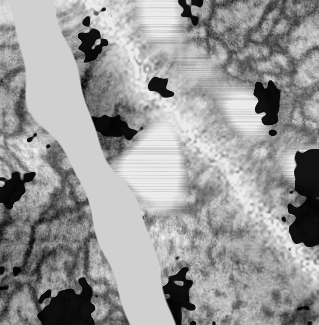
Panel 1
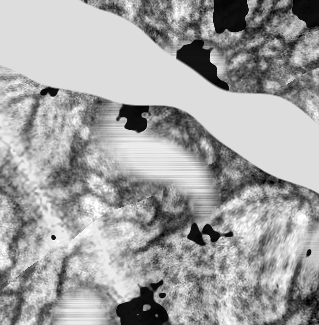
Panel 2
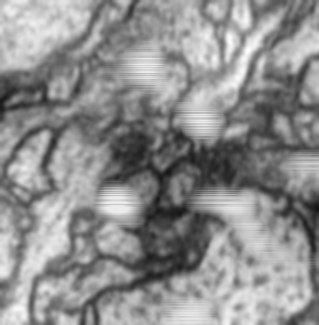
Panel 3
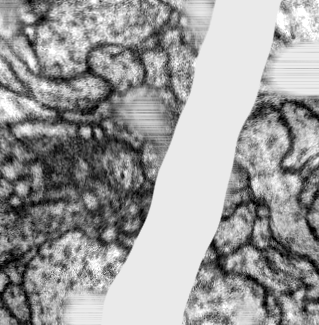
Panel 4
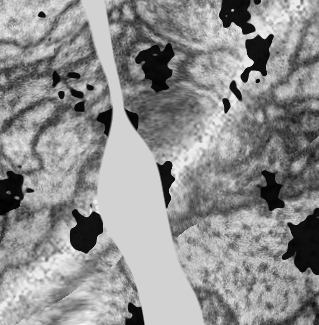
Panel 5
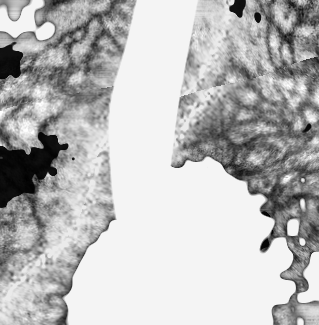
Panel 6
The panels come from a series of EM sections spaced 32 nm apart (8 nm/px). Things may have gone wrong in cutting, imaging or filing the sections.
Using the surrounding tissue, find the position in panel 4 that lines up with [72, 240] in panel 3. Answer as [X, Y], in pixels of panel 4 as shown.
[269, 221]

